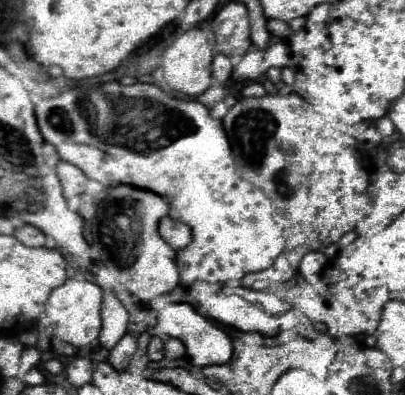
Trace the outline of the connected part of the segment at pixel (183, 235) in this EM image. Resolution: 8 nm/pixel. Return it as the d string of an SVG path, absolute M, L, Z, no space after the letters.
M168 215L162 217L162 221L158 221L158 235L172 247L172 249L180 249L182 245L186 245L190 241L190 231L184 223L172 221Z

